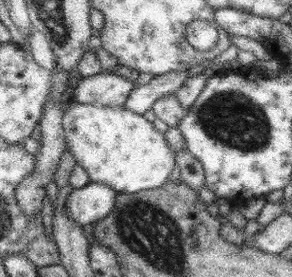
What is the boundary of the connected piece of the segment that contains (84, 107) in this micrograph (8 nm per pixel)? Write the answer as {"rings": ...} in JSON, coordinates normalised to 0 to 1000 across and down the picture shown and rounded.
{"rings":[[[267,368],[223,379],[212,430],[229,534],[257,592],[291,606],[312,657],[380,671],[411,697],[548,679],[599,596],[599,549],[493,415],[425,383],[315,383]]]}

